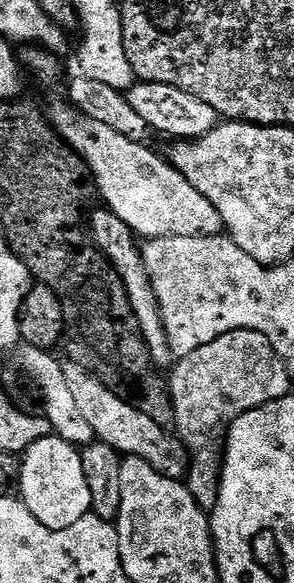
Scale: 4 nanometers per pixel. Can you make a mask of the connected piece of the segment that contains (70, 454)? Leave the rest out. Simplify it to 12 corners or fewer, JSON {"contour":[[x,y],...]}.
{"contour":[[50,434],[20,457],[20,499],[51,530],[93,507],[78,445]]}

